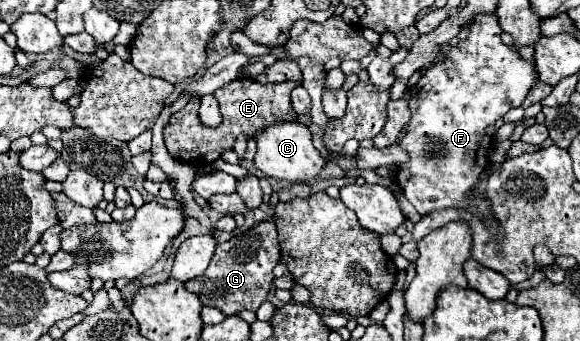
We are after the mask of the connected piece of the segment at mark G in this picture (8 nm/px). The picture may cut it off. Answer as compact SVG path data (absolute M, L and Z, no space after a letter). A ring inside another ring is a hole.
M261 221L251 229L239 233L237 237L217 243L211 265L201 277L185 283L191 293L195 293L203 305L219 307L225 315L235 315L241 309L257 311L257 307L267 299L273 283L273 267L279 263L279 239L273 221Z

